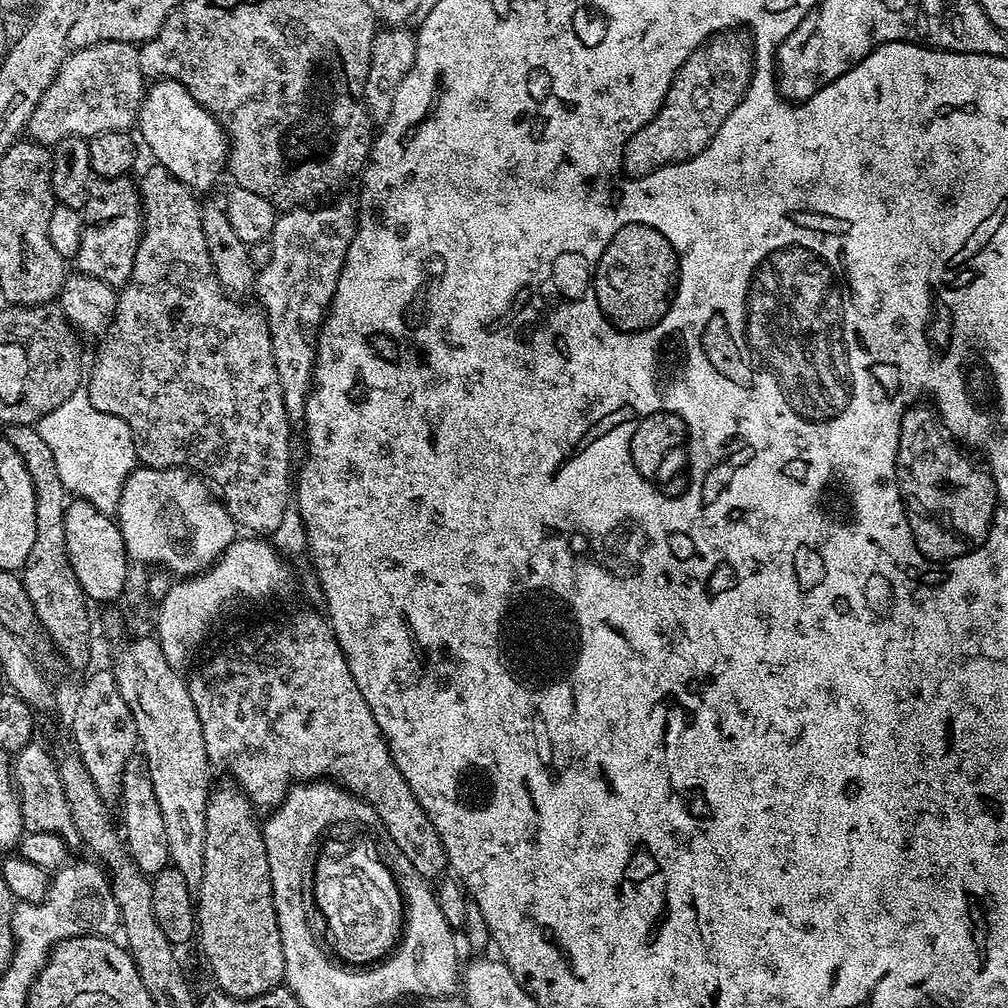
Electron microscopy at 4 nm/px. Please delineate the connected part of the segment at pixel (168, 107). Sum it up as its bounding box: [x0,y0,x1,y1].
[138,78,218,186]

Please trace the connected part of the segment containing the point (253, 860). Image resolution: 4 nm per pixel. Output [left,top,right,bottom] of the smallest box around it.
[194,782,284,1000]

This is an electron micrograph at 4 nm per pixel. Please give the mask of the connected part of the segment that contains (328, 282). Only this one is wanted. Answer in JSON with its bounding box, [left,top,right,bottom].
[254,204,358,422]

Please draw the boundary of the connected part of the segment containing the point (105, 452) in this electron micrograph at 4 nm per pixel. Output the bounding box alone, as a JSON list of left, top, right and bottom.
[35,390,138,514]

